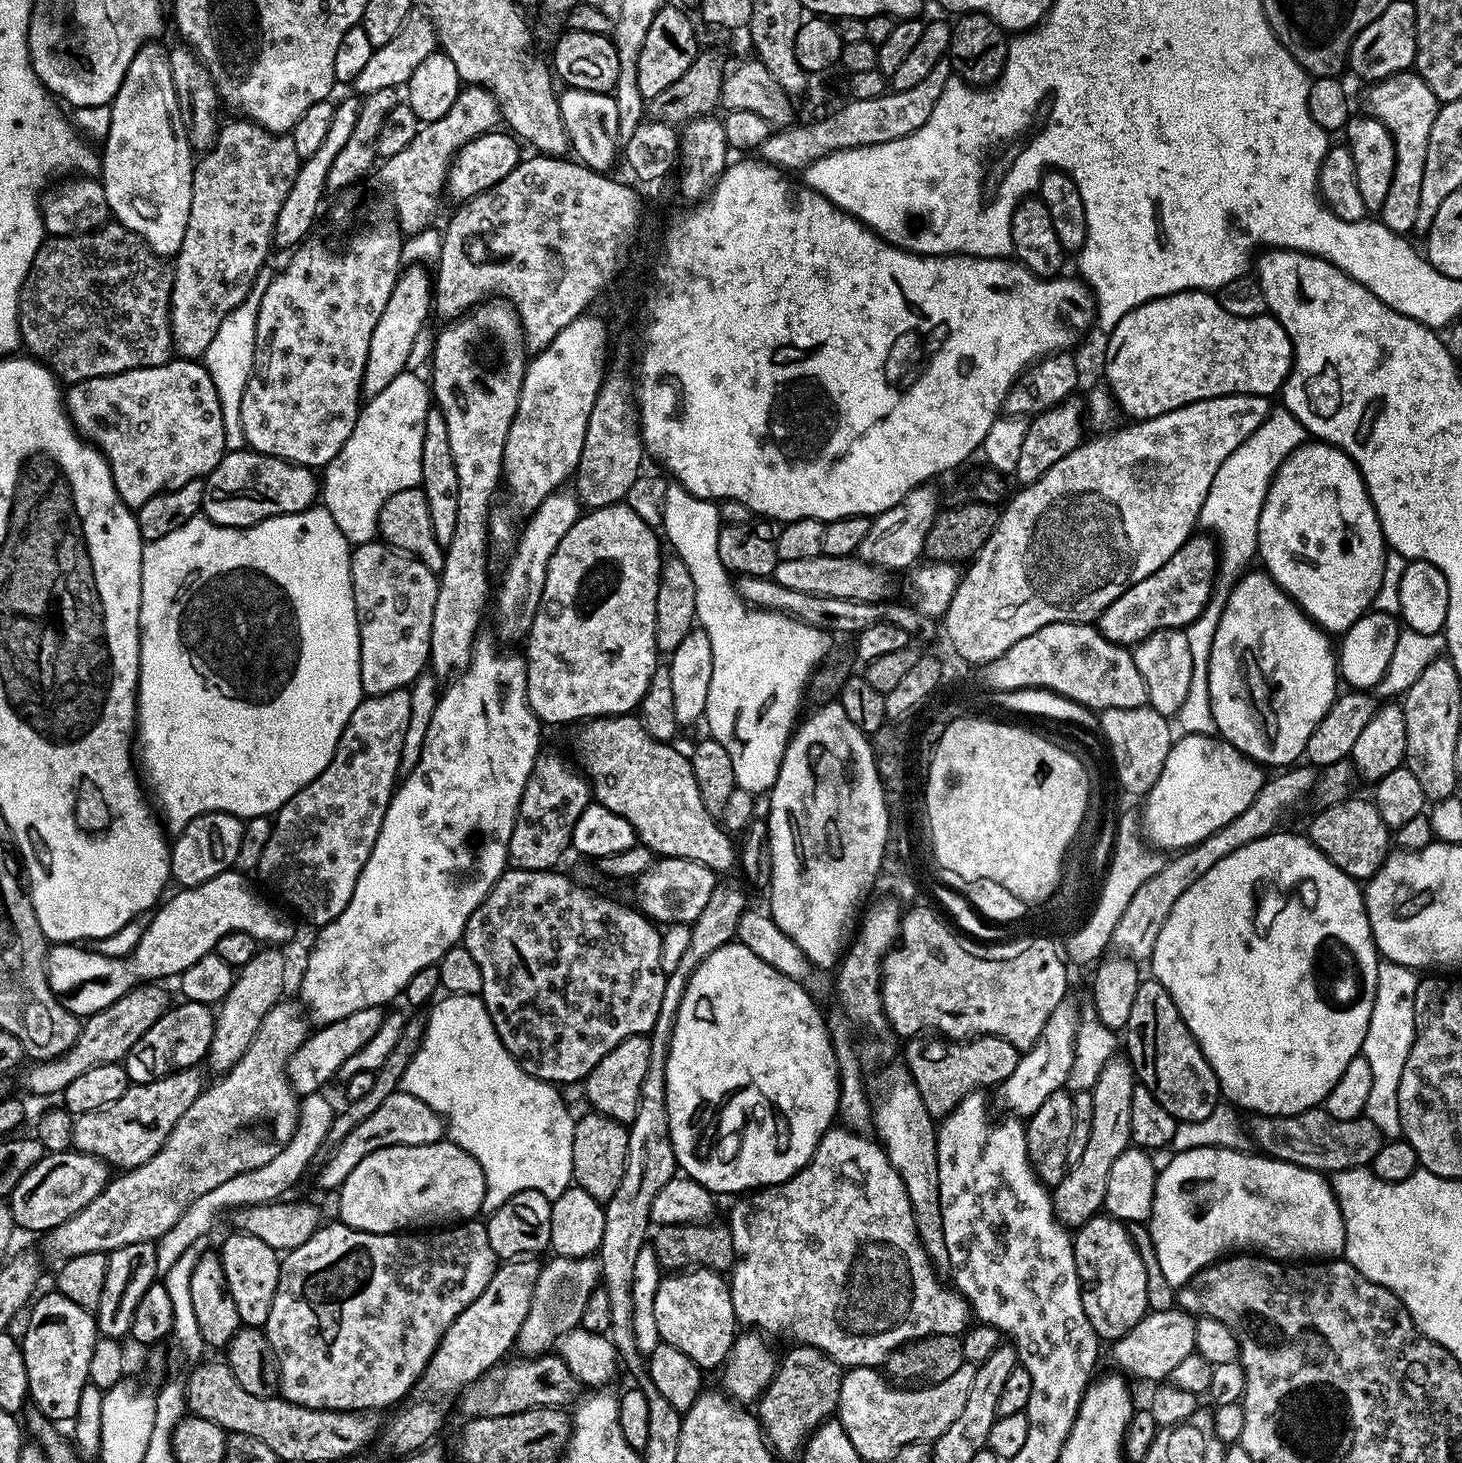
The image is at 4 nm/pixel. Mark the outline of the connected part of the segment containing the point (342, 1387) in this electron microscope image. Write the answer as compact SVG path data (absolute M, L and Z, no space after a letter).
M342 1222L325 1223L317 1228L316 1233L302 1246L291 1249L280 1261L280 1277L274 1290L274 1302L270 1306L270 1314L263 1324L268 1335L270 1346L278 1358L280 1367L279 1395L292 1404L317 1408L318 1410L334 1410L335 1412L370 1412L373 1410L391 1409L399 1405L411 1393L425 1366L430 1362L434 1350L446 1330L486 1290L486 1282L496 1272L498 1261L494 1250L490 1250L490 1238L487 1227L480 1222L460 1222L455 1226L444 1226L439 1230L420 1230L415 1234L397 1234L395 1232L363 1232L354 1230Z

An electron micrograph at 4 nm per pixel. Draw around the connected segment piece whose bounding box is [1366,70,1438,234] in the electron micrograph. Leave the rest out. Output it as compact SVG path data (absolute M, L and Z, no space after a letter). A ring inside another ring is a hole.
M1415 71L1398 72L1385 80L1369 83L1367 115L1373 116L1386 130L1390 130L1396 161L1394 178L1390 178L1390 190L1386 190L1386 202L1378 214L1379 223L1397 234L1408 234L1414 229L1414 218L1418 218L1418 197L1422 191L1422 169L1426 166L1426 146L1430 142L1430 129L1438 111L1434 90Z

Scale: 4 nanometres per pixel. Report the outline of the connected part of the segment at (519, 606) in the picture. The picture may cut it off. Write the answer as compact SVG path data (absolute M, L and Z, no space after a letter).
M559 490L549 494L539 507L531 513L524 533L519 533L512 557L508 560L508 573L500 584L496 606L496 632L504 640L523 641L532 631L534 614L540 605L542 590L546 586L546 570L558 542L566 538L566 530L582 515L582 505L571 491Z

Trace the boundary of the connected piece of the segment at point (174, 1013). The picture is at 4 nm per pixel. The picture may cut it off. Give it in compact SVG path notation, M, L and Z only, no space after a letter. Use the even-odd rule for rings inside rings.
M190 1000L180 1002L177 1008L176 1005L169 1007L168 1013L158 1018L158 1022L154 1022L154 1026L150 1026L150 1030L146 1030L146 1034L142 1034L134 1046L130 1046L128 1055L124 1057L122 1063L129 1081L132 1084L145 1084L184 1068L197 1067L208 1055L215 1025L213 1009L207 1004Z

